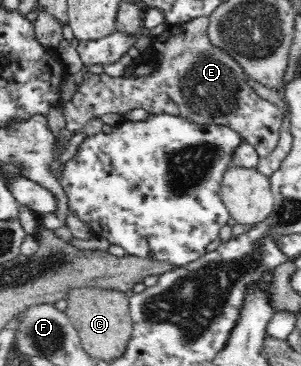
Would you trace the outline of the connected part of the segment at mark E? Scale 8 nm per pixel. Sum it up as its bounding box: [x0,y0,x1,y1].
[62,17,284,158]

